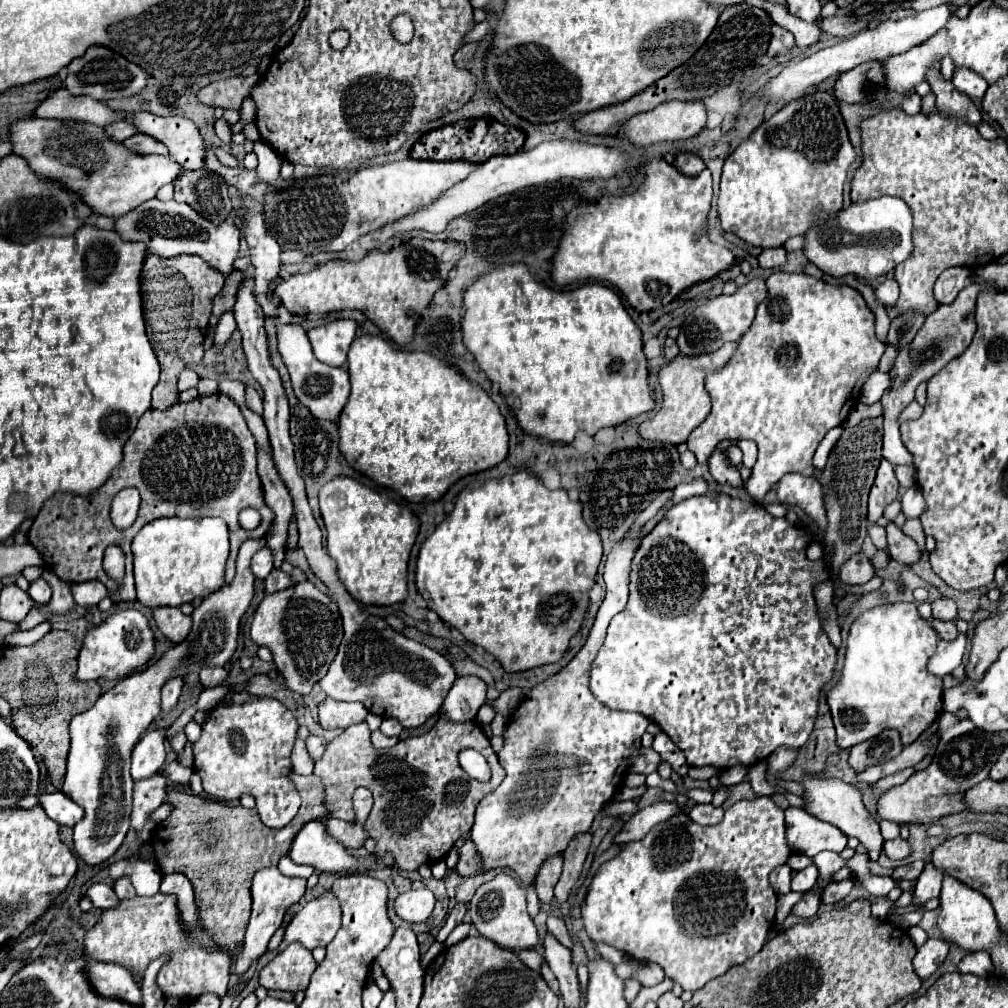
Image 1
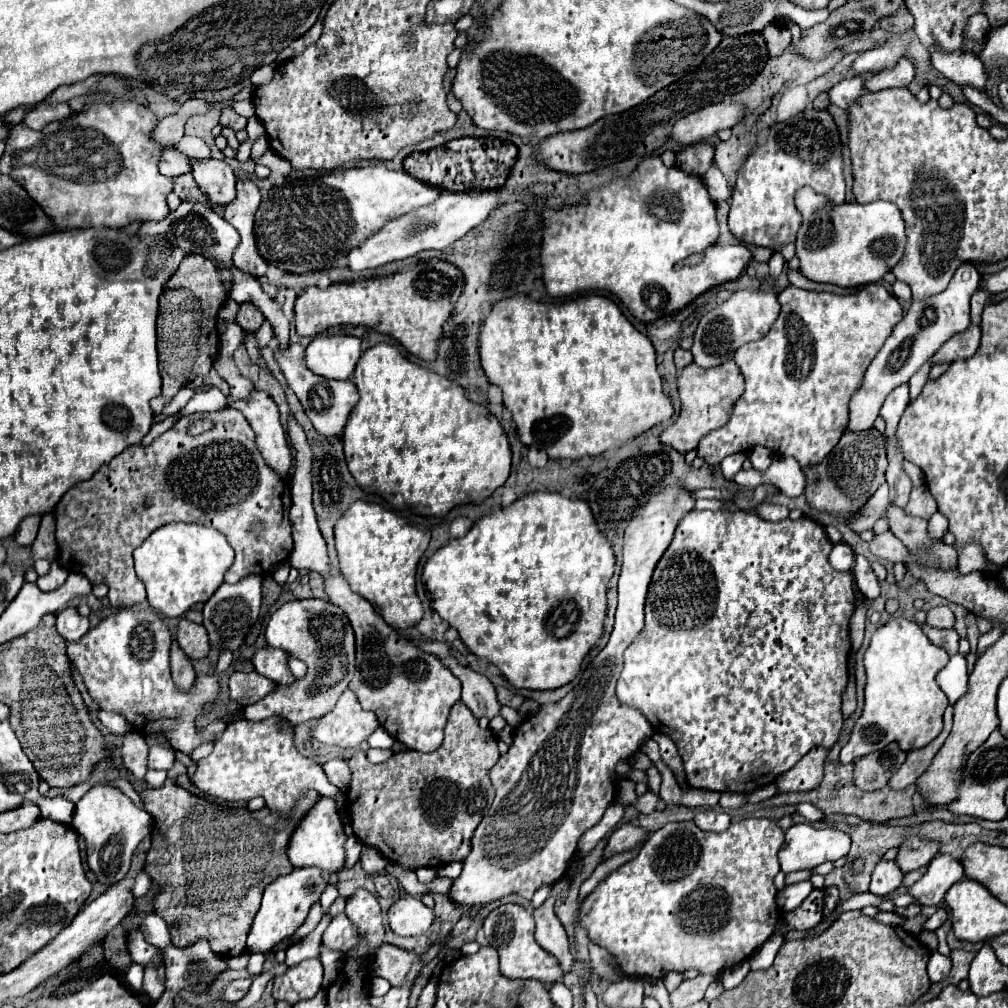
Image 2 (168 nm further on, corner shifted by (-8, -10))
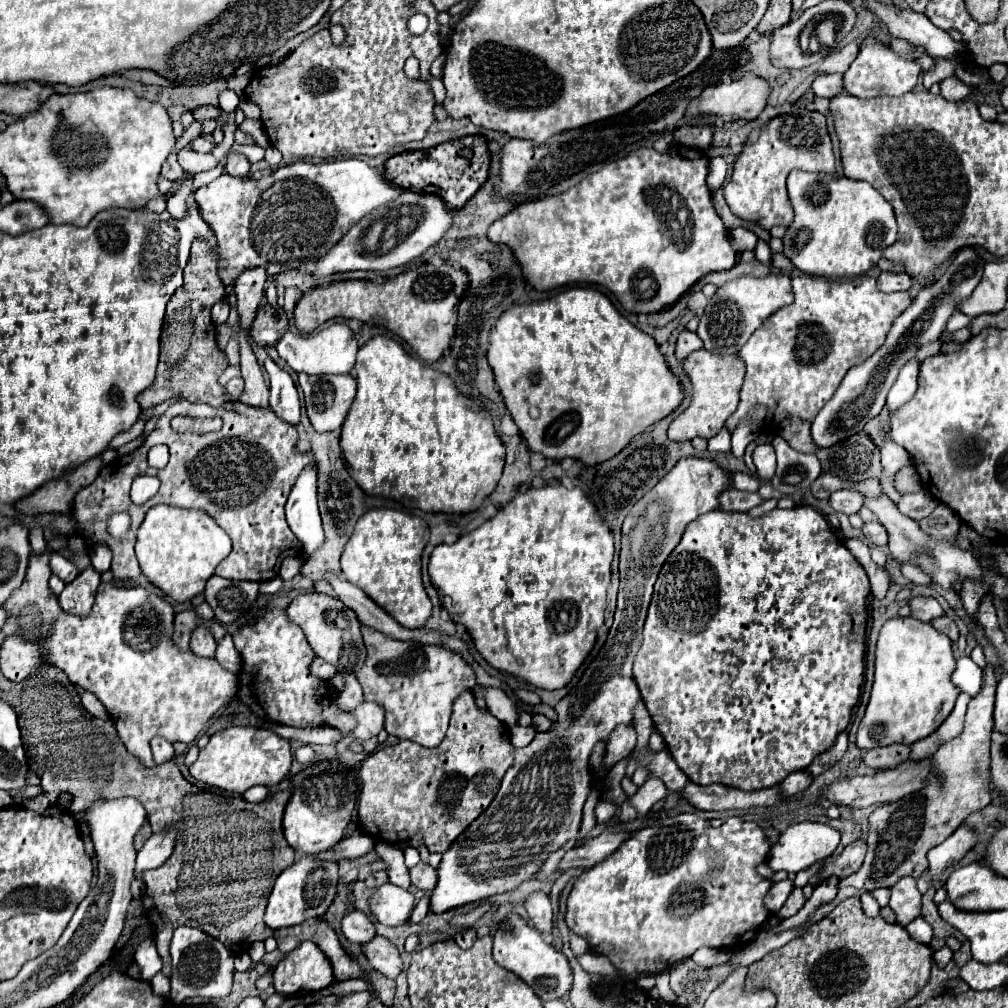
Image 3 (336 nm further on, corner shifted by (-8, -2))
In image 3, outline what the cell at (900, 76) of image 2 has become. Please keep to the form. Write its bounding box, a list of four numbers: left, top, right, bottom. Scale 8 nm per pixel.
[844,36,922,100]

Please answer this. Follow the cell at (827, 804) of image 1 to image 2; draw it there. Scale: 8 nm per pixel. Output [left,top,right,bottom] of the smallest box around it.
[870,856,902,896]

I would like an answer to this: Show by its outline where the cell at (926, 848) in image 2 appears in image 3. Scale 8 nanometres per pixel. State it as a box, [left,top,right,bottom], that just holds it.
[840,668,996,892]

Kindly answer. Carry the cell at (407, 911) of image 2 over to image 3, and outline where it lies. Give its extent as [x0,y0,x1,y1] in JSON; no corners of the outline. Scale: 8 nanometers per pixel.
[368,882,414,926]

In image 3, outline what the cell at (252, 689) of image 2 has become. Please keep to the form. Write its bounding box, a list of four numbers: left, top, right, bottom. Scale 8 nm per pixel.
[216,634,240,674]

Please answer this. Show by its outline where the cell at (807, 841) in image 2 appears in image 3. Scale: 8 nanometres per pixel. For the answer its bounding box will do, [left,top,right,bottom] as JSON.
[768,822,840,872]

